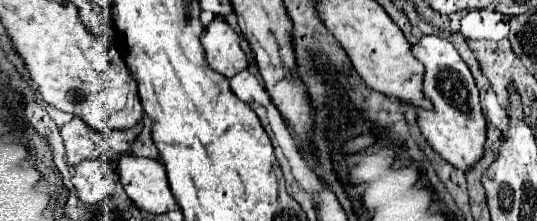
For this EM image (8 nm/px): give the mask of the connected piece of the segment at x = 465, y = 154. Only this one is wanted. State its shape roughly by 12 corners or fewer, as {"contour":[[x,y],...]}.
{"contour":[[422,36],[414,108],[436,154],[466,172],[482,158],[486,120],[472,72],[440,36]]}

